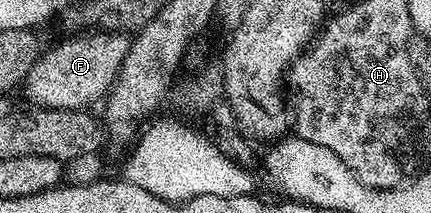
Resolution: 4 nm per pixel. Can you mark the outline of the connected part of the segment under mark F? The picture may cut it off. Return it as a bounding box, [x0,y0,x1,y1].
[23,31,130,110]

